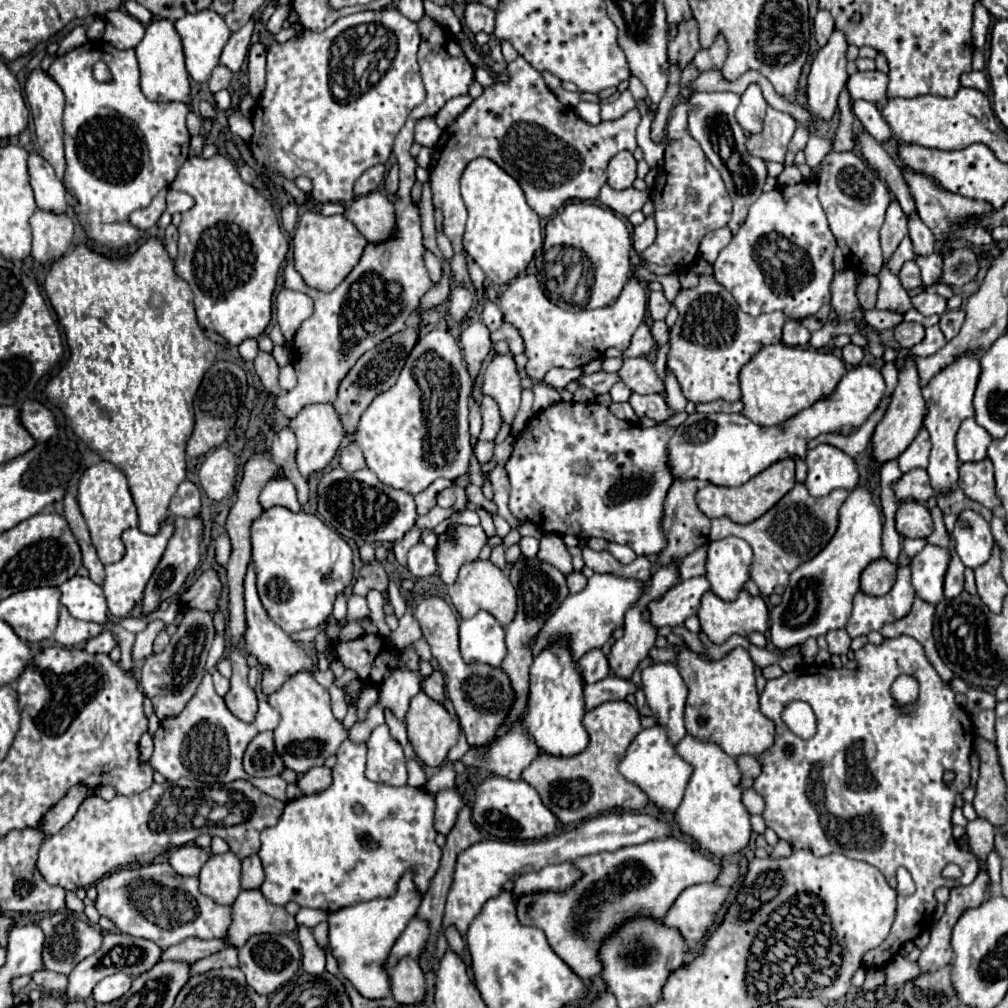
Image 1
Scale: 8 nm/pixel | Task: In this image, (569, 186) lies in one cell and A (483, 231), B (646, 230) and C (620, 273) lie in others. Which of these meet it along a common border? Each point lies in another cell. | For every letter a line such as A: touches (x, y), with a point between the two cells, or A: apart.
A: touches (465, 204)
B: apart
C: touches (556, 211)

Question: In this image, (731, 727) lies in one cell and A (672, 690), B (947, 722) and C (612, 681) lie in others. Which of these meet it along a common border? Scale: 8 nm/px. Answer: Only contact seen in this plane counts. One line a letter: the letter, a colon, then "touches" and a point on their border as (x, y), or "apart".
A: touches (686, 697)
B: touches (773, 723)
C: apart

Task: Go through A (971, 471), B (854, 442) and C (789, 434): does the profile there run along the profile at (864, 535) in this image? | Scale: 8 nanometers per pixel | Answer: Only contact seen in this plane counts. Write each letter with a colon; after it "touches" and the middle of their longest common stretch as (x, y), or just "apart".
A: apart
B: apart
C: apart

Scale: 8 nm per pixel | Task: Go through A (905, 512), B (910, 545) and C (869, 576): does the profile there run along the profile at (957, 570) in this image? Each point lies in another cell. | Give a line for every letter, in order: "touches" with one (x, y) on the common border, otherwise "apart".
A: apart
B: apart
C: apart

